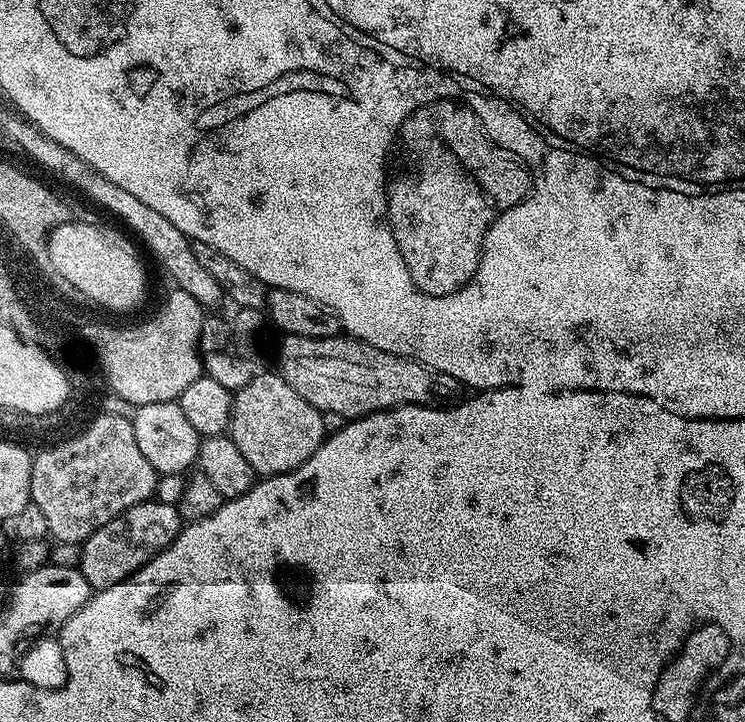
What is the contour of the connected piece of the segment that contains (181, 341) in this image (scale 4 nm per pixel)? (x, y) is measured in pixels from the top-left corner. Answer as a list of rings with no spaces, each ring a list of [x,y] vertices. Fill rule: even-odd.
[[[179,290],[167,293],[160,316],[134,332],[125,332],[108,347],[108,362],[112,381],[107,387],[114,395],[134,405],[154,402],[176,402],[182,392],[202,375],[202,351],[199,332],[206,309],[190,294]]]

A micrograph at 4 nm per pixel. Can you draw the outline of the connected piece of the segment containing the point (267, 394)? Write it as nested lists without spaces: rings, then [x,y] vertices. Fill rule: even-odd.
[[[260,370],[232,397],[230,435],[234,446],[242,450],[246,462],[250,462],[257,477],[277,476],[283,472],[293,472],[295,468],[302,466],[302,462],[311,458],[314,450],[318,450],[320,443],[326,439],[324,420],[326,420],[325,413],[310,406],[310,402],[306,402],[306,398],[302,398],[302,394],[298,394],[298,390],[294,390],[294,386],[287,384],[279,374],[275,371]]]

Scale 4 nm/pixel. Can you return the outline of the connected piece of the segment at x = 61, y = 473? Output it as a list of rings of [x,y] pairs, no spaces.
[[[131,420],[104,421],[106,422],[90,425],[81,436],[76,436],[73,440],[65,439],[55,448],[45,448],[35,453],[30,474],[31,503],[42,510],[53,541],[81,545],[86,538],[90,538],[90,534],[94,534],[94,530],[156,495],[158,473],[154,466],[150,466],[150,462],[146,462],[146,454],[138,450]]]

